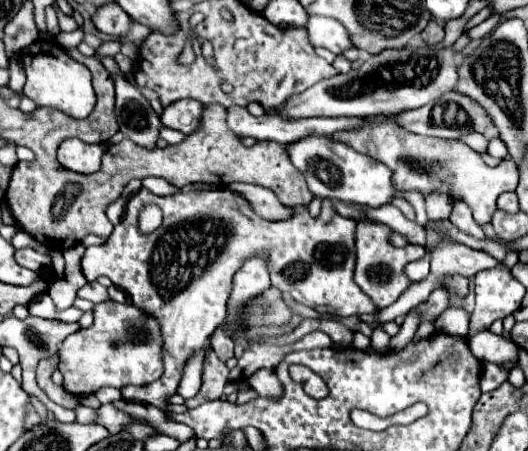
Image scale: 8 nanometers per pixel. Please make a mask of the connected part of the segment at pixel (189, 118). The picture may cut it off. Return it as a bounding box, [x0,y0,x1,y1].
[161,99,203,135]

